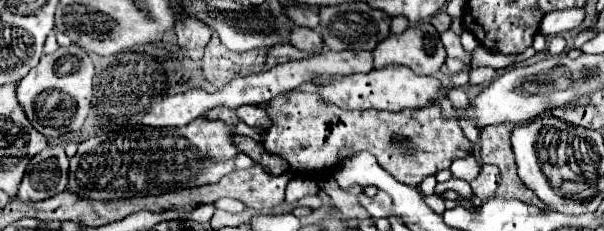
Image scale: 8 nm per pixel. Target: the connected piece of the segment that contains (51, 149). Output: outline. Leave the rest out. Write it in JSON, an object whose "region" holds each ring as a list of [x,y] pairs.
{"region":[[[47,145],[43,153],[31,159],[27,173],[21,181],[17,199],[21,201],[43,201],[55,197],[67,187],[69,159],[61,145]]]}

